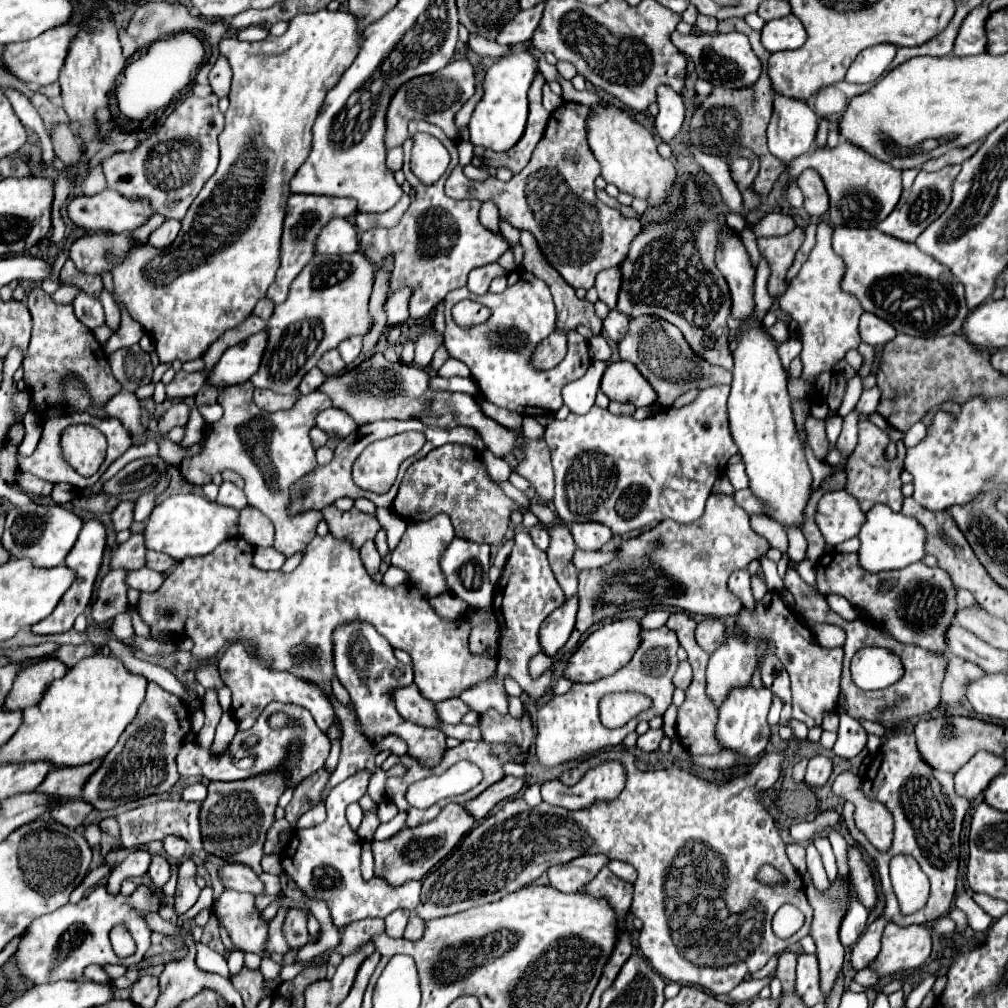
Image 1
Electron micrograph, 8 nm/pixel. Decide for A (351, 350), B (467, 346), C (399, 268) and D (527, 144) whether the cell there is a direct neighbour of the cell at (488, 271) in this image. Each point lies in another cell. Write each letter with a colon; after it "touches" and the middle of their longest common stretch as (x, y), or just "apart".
A: apart
B: touches (475, 293)
C: touches (477, 267)
D: apart

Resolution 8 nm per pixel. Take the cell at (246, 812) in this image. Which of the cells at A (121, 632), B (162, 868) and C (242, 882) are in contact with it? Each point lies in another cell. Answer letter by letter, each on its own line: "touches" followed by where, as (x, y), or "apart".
A: apart
B: apart
C: touches (245, 865)

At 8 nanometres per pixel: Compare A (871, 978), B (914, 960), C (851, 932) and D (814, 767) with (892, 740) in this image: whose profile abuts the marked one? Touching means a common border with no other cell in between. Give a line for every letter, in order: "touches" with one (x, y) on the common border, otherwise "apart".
A: touches (861, 968)
B: touches (899, 925)
C: touches (859, 937)
D: apart

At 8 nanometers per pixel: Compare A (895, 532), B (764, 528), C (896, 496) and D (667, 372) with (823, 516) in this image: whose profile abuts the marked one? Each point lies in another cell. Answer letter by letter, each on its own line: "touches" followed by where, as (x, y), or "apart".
A: touches (861, 524)
B: apart
C: touches (855, 499)
D: apart

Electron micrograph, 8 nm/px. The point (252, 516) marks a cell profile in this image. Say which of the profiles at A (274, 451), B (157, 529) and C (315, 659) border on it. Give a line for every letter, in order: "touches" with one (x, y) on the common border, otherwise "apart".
A: touches (269, 521)
B: touches (237, 522)
C: touches (245, 540)

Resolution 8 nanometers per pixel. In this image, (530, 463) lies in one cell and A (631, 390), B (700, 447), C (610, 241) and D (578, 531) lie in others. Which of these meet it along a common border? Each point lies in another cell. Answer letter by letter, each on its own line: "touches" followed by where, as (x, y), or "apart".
A: apart
B: touches (552, 469)
C: apart
D: apart

